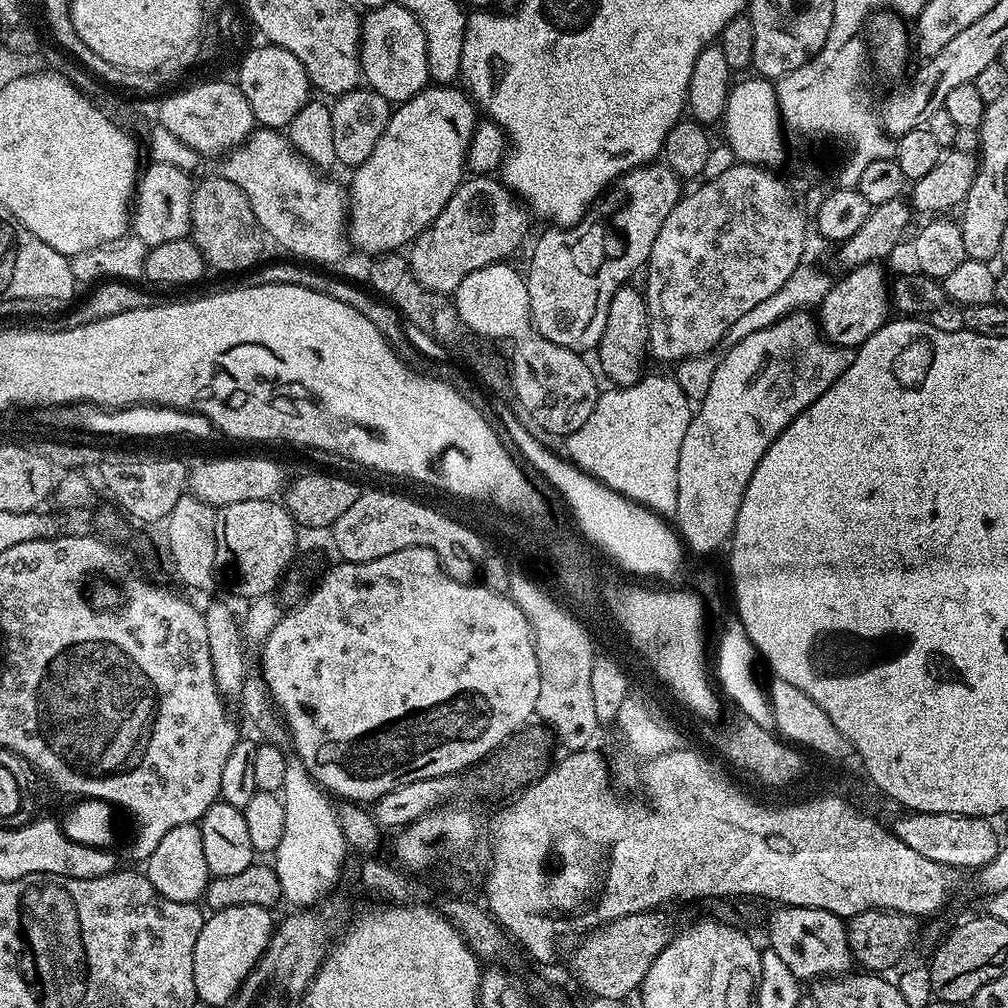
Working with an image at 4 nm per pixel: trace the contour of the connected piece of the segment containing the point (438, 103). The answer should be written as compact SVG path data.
M429 86L399 105L374 154L351 173L346 222L351 247L372 254L395 253L425 232L465 179L468 147L477 123L477 105L460 86Z

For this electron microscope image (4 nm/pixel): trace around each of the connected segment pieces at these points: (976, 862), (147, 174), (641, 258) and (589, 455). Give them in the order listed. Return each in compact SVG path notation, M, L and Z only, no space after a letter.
M913 812L900 814L894 825L896 837L913 848L930 862L945 864L948 868L981 870L995 858L998 849L998 833L992 828L992 820L982 816L968 816L962 812Z
M149 163L149 168L139 173L136 191L130 209L131 235L142 238L146 247L162 246L162 242L183 240L191 233L190 202L194 180L178 166Z
M644 164L617 178L579 222L571 226L552 226L549 232L542 233L532 248L532 257L526 269L533 328L550 342L570 351L581 354L588 354L591 348L593 351L599 345L602 330L606 330L606 310L610 310L610 298L614 298L616 291L631 281L628 279L639 268L641 271L647 265L654 238L658 238L658 230L662 230L662 222L666 222L666 216L680 201L680 184L681 177L667 164Z
M646 374L636 384L601 391L595 406L578 430L564 438L565 455L578 467L608 487L653 510L666 520L673 519L678 506L678 453L692 420L692 402L675 377Z

